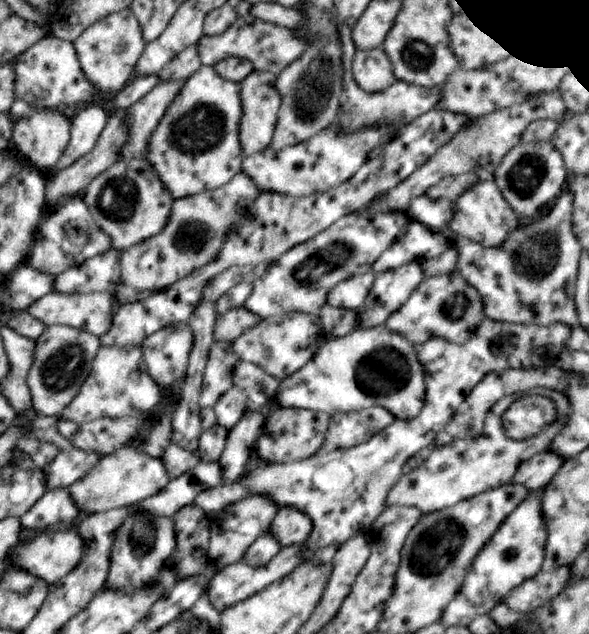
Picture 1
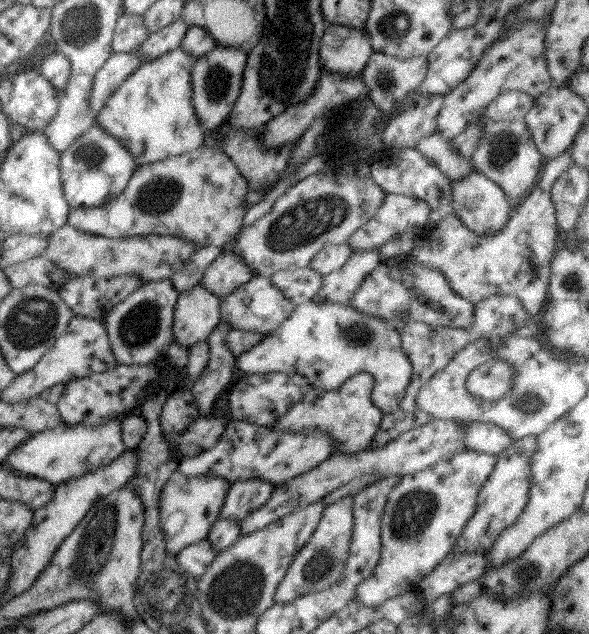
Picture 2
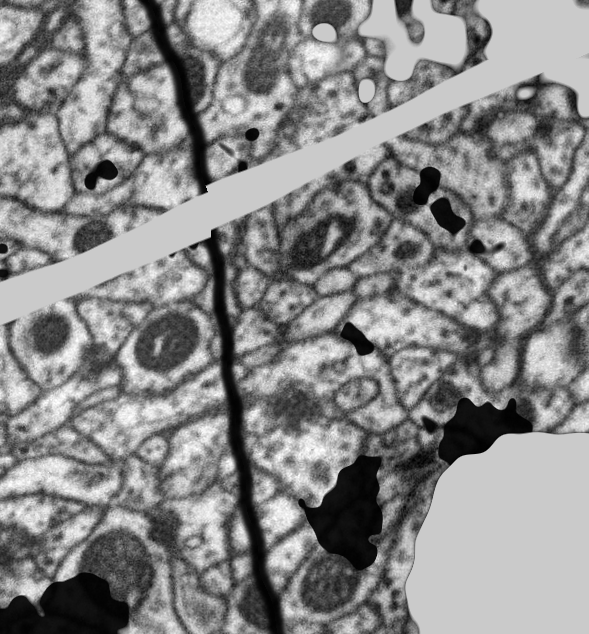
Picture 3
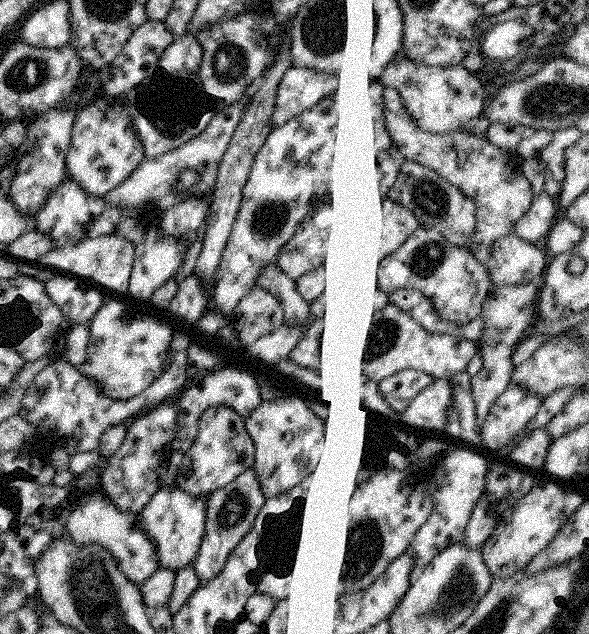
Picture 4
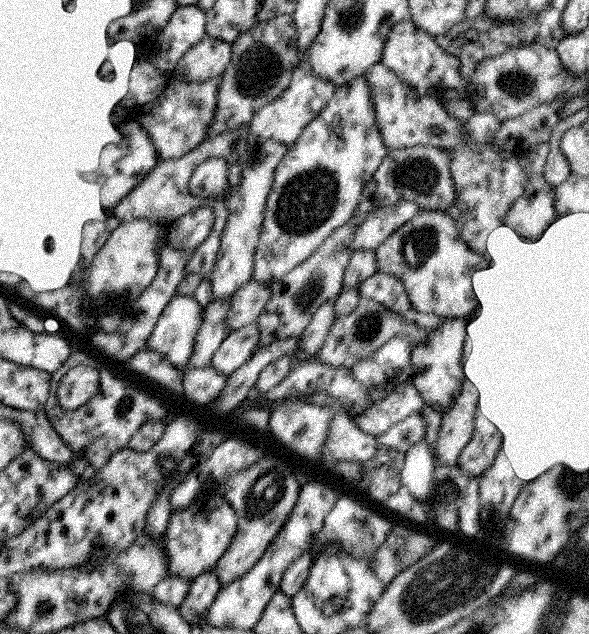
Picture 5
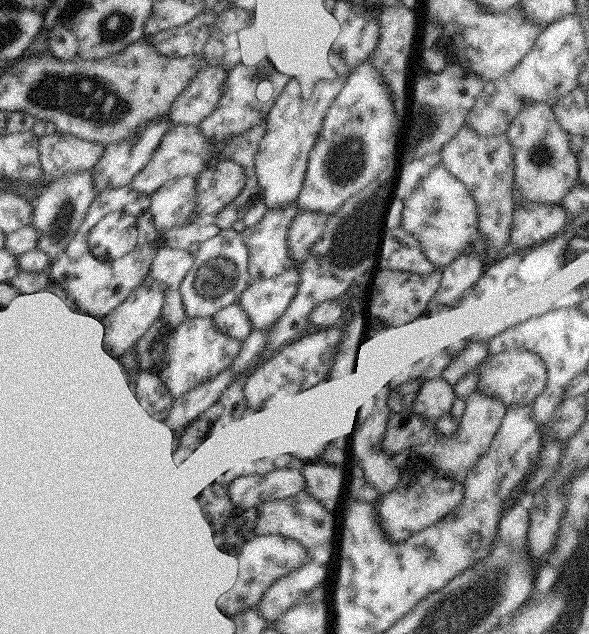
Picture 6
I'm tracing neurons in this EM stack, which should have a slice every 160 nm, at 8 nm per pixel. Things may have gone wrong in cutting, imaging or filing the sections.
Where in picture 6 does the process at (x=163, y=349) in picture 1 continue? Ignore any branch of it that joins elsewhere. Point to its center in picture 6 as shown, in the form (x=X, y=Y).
(x=195, y=351)

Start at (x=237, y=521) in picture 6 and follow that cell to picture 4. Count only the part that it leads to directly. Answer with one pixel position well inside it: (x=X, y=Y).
(x=230, y=515)

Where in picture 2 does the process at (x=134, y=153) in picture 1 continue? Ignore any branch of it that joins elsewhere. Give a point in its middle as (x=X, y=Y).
(x=169, y=38)

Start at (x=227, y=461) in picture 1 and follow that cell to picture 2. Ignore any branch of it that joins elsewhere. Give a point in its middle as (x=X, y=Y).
(x=217, y=377)

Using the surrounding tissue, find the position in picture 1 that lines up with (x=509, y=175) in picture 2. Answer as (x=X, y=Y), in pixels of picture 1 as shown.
(x=537, y=206)

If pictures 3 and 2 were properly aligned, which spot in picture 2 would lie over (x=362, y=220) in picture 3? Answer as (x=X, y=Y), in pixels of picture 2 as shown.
(x=372, y=198)

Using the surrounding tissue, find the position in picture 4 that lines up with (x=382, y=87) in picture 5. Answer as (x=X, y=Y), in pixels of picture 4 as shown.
(x=384, y=100)

